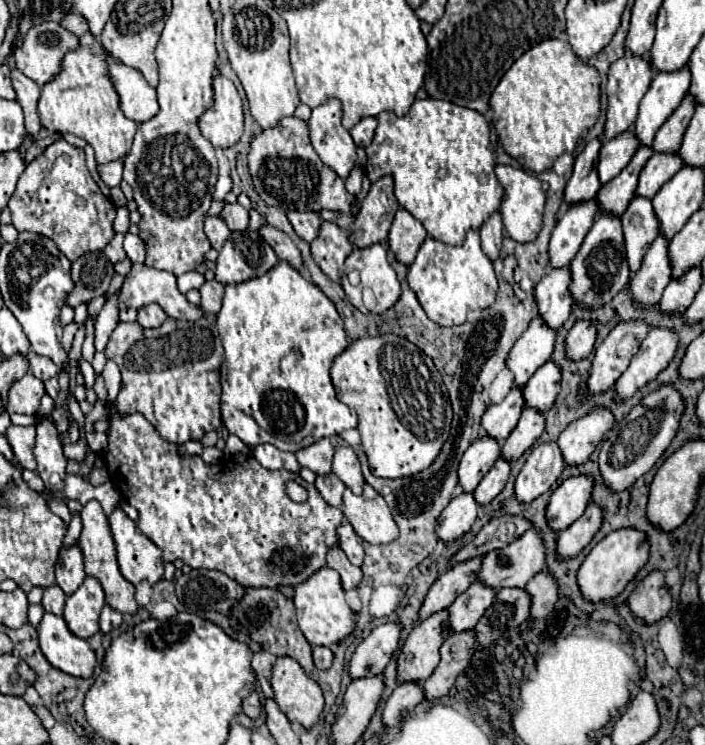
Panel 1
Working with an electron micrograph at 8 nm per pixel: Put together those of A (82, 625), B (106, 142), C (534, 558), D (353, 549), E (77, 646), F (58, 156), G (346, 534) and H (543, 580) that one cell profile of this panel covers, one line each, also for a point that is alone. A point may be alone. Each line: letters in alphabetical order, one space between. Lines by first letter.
A
B
C
D G
E
F
H

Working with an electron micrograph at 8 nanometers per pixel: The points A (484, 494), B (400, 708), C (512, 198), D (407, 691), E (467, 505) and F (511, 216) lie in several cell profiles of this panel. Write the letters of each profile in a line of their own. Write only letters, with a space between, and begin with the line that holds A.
A
B D
C F
E

